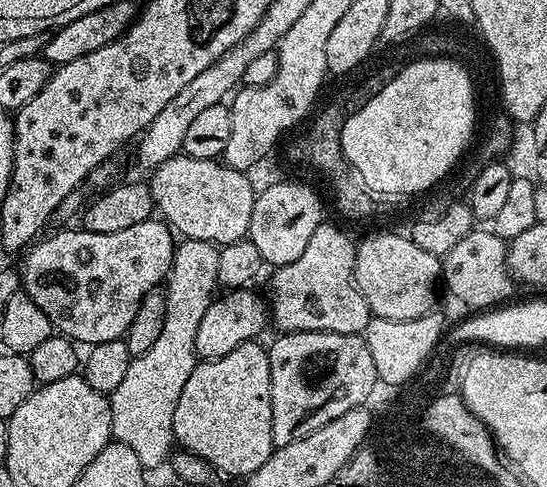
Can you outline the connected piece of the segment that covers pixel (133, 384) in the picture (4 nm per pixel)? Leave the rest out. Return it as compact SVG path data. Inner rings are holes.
M183 239L181 243L174 249L174 261L170 267L170 275L164 281L164 291L166 294L166 309L164 310L164 326L160 330L160 334L156 338L156 343L152 345L149 350L144 350L144 354L133 357L127 372L124 374L124 379L121 380L120 386L116 386L116 390L109 393L108 399L110 402L110 413L112 414L112 426L110 427L110 435L113 439L124 442L124 446L128 446L136 454L136 458L140 458L142 467L147 470L158 468L162 463L169 461L172 456L172 449L175 447L176 441L174 439L174 415L176 414L176 402L180 402L180 394L184 391L184 382L188 382L188 374L192 374L196 363L194 351L196 350L196 330L200 326L200 321L204 318L204 310L208 310L208 306L215 300L216 291L219 287L218 279L216 278L216 265L218 263L218 249L219 245L212 242L204 242L203 240L188 240Z

